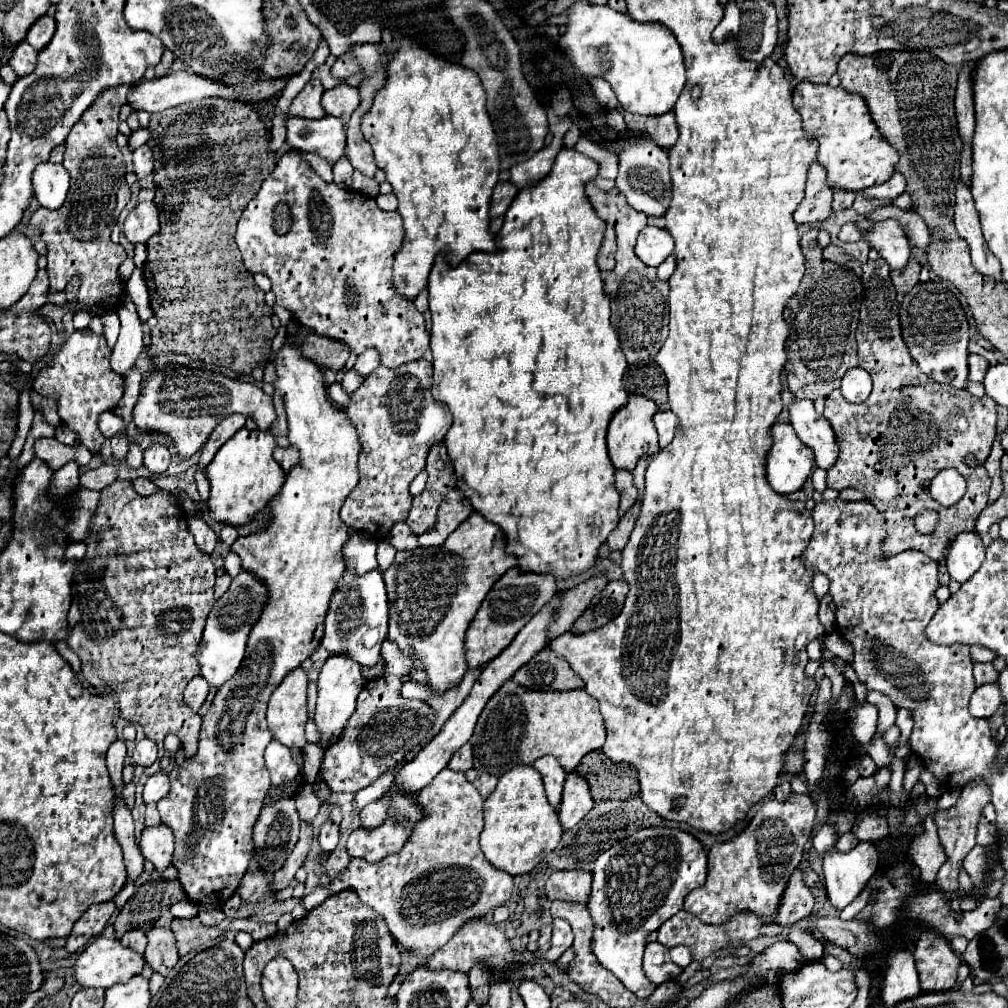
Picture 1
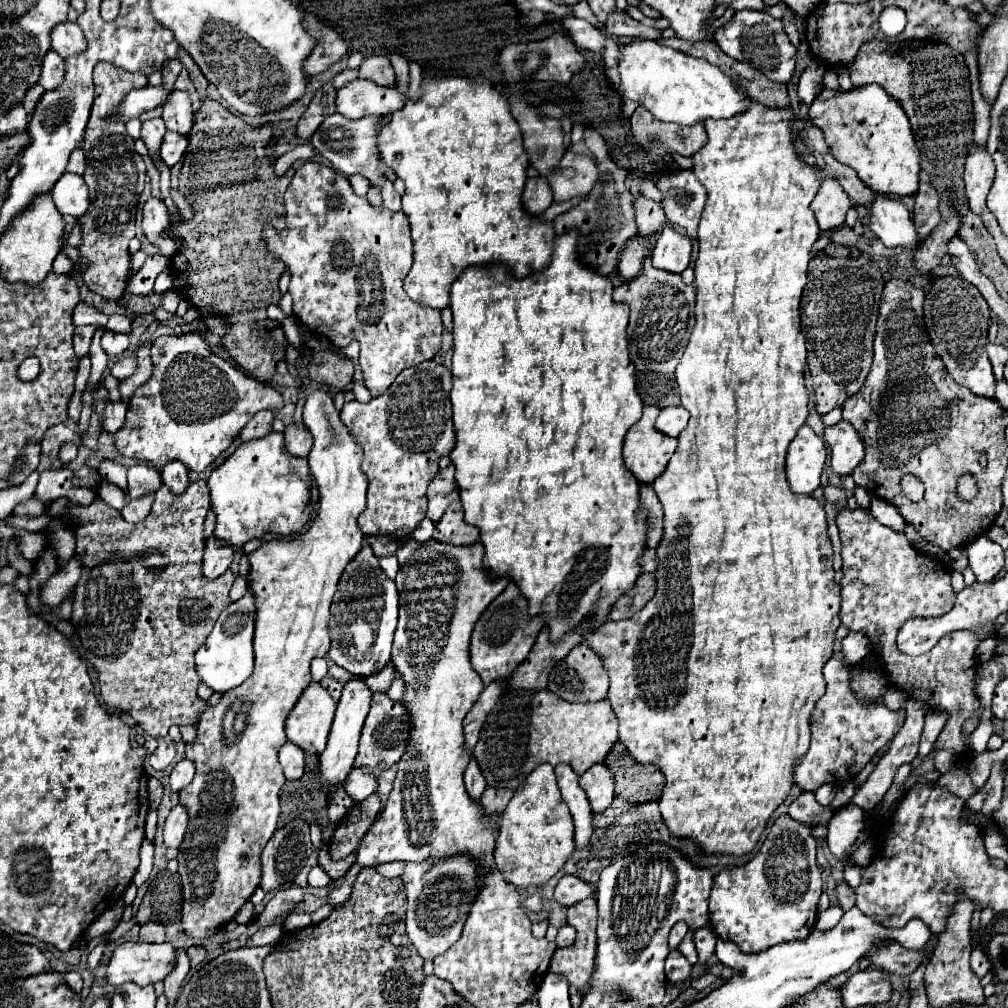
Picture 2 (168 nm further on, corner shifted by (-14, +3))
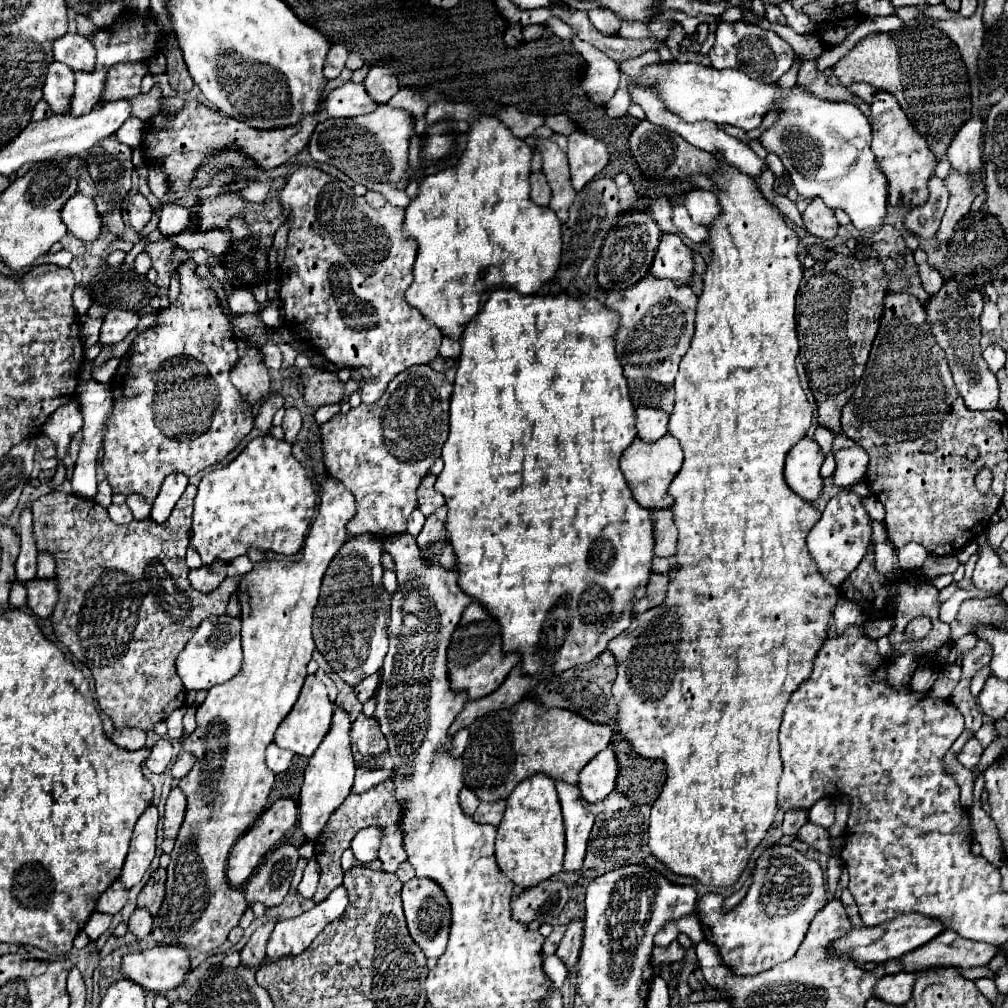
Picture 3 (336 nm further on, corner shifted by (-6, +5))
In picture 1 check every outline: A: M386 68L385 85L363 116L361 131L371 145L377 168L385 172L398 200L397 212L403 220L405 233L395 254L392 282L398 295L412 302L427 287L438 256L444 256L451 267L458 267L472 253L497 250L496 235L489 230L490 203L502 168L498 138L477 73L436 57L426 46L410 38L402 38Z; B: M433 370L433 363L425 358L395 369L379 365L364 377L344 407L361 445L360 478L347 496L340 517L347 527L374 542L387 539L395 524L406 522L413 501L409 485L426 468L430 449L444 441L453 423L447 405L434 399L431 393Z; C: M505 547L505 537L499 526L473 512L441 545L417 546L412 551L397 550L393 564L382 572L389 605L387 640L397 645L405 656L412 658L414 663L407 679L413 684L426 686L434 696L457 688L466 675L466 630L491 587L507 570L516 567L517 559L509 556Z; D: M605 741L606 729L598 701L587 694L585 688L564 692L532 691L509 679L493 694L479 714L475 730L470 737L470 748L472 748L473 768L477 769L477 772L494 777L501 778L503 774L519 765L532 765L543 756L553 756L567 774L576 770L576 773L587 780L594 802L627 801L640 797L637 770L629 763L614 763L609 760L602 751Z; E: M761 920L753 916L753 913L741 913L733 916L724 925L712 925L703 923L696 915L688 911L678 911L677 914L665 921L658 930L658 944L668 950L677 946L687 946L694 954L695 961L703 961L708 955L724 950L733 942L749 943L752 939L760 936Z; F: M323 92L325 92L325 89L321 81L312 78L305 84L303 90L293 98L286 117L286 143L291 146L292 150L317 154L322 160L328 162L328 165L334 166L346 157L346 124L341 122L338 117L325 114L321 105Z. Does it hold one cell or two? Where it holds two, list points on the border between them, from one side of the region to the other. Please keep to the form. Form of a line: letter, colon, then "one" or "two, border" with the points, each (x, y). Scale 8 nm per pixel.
A: one
B: one
C: one
D: two, border (601, 750), (596, 749), (589, 752), (578, 763), (576, 769)
E: one
F: two, border (288, 116), (299, 116), (309, 119), (325, 116)

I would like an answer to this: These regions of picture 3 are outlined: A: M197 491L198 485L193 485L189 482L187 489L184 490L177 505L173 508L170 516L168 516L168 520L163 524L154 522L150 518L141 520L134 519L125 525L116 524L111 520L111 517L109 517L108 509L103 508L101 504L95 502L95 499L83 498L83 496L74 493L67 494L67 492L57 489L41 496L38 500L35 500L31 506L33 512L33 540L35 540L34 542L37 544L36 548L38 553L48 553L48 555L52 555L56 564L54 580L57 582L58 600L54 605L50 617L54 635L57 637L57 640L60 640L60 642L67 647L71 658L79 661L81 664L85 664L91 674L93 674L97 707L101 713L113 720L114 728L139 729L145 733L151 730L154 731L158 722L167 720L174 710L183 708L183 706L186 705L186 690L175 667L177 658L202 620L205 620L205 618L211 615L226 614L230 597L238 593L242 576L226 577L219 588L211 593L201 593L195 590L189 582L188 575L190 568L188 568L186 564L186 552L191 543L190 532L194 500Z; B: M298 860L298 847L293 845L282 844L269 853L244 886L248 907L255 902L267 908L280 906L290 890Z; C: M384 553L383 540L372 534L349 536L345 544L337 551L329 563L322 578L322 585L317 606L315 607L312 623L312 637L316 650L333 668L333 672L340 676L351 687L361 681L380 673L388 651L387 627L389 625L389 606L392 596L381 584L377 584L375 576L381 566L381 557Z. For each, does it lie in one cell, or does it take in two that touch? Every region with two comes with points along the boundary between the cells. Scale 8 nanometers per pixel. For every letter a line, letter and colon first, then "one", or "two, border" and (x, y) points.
A: one
B: one
C: one

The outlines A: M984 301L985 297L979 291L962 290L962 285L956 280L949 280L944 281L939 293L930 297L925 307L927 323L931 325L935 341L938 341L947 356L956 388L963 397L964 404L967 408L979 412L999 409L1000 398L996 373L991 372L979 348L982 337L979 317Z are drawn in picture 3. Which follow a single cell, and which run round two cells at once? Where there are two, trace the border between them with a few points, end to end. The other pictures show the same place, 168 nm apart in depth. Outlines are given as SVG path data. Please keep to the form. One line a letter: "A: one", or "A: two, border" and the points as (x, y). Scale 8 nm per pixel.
A: one

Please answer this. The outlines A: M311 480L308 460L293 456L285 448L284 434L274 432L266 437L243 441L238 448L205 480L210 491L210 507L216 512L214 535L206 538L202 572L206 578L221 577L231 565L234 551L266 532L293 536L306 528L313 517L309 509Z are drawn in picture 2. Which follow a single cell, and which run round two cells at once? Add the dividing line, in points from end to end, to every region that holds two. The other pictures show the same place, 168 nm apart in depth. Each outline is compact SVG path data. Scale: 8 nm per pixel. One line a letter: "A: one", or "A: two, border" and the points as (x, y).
A: two, border (214, 534), (224, 543), (229, 544), (234, 550)

